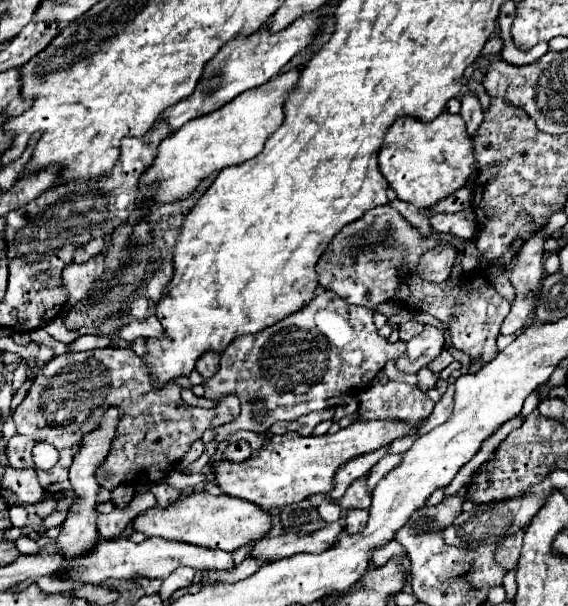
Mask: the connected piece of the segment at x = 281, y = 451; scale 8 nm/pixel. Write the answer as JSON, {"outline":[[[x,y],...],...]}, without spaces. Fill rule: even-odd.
{"outline":[[[362,420],[338,430],[336,434],[324,436],[304,438],[296,432],[288,432],[284,436],[272,436],[268,446],[262,446],[246,462],[236,464],[230,460],[222,460],[216,462],[212,470],[216,472],[216,484],[228,496],[244,498],[248,502],[262,506],[264,510],[284,508],[286,504],[300,502],[314,494],[328,494],[330,490],[334,490],[334,474],[338,472],[338,468],[342,468],[342,464],[356,456],[374,452],[394,442],[396,438],[416,434],[418,426],[420,422],[410,426],[400,420]]]}

